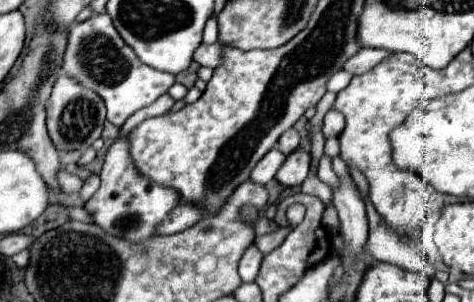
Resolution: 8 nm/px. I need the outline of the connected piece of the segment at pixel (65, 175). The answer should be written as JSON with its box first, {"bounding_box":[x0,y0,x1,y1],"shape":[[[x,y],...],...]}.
{"bounding_box":[57,168,83,194],"shape":[[[63,168],[57,172],[57,180],[59,180],[59,186],[63,188],[63,192],[65,192],[65,194],[79,192],[79,190],[81,190],[81,186],[83,186],[83,180],[81,180],[79,176],[69,174],[69,172],[67,172],[67,170],[63,170]]]}

